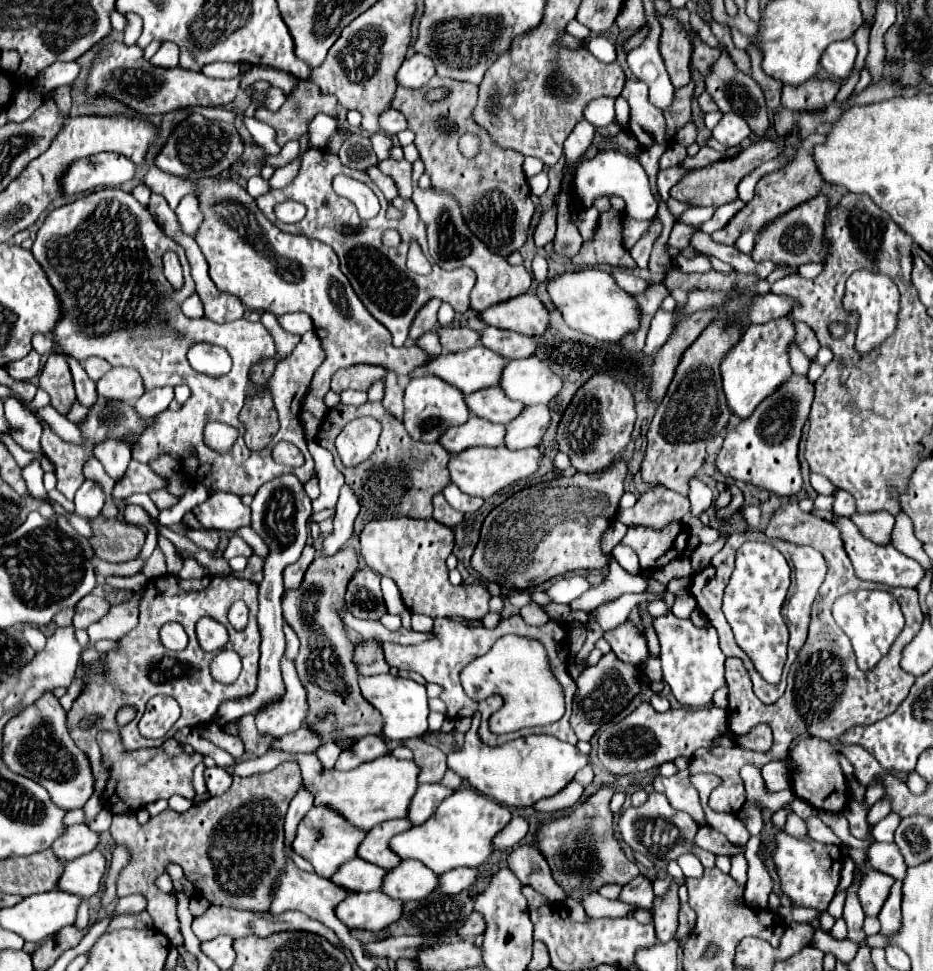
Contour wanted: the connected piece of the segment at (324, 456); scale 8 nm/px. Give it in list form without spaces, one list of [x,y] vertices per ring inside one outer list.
[[[308,442],[307,448],[315,462],[319,479],[320,496],[312,502],[314,512],[334,508],[338,492],[345,483],[344,475],[334,465],[332,454],[316,442]]]

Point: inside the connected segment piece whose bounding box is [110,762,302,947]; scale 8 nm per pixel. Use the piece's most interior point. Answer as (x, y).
(231, 847)

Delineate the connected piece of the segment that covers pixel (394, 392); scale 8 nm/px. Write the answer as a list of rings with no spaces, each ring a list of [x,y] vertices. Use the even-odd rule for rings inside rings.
[[[388,372],[386,376],[386,396],[382,400],[384,408],[398,420],[402,420],[402,414],[404,414],[404,406],[402,406],[402,388],[396,384],[396,374],[394,372]]]

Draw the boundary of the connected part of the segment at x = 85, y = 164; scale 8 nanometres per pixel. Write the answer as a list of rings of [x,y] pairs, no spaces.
[[[100,152],[80,162],[74,162],[64,176],[62,194],[76,194],[98,190],[104,186],[118,186],[132,180],[136,174],[136,164],[126,156],[114,152]]]

